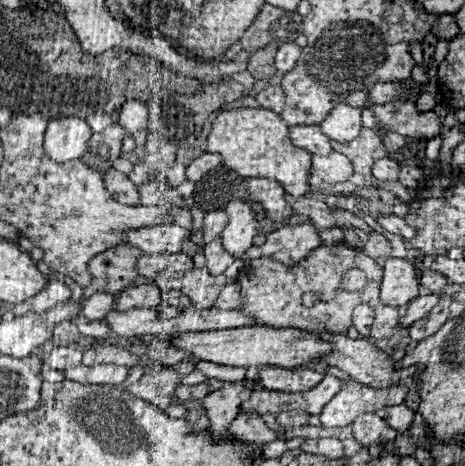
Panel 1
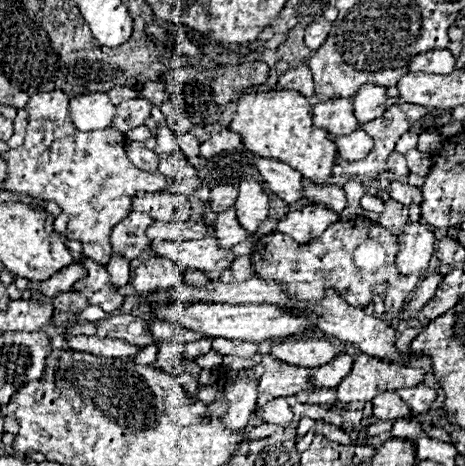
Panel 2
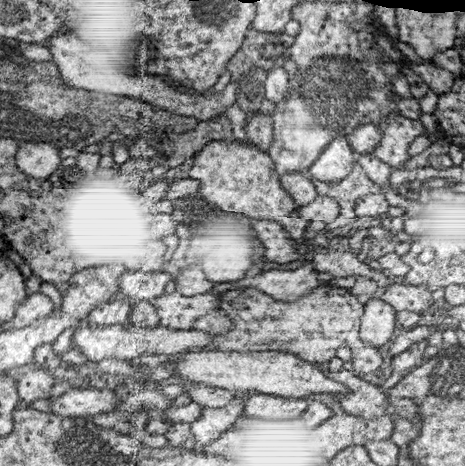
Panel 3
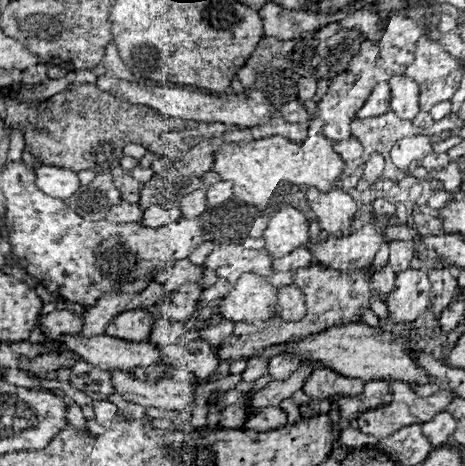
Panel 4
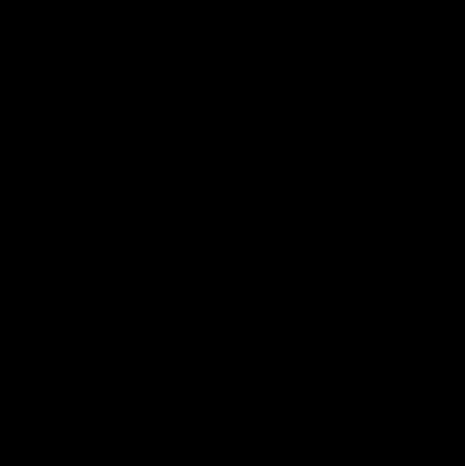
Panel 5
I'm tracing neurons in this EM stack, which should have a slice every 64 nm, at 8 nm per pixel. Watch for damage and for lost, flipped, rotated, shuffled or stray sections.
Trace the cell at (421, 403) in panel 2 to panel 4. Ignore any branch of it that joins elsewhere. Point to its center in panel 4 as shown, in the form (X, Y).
(438, 430)

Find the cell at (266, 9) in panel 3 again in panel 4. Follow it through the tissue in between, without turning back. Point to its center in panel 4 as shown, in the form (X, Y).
(277, 23)

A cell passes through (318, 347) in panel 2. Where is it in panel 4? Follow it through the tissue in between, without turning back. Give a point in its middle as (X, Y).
(324, 383)

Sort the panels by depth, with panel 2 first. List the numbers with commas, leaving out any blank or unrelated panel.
2, 1, 3, 4

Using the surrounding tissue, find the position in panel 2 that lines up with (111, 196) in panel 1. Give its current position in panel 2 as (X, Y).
(130, 165)

